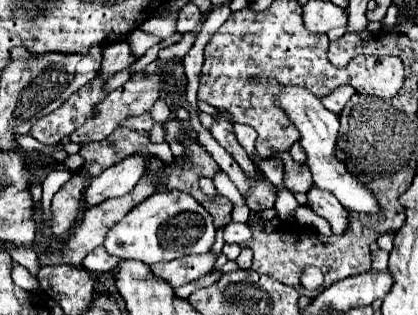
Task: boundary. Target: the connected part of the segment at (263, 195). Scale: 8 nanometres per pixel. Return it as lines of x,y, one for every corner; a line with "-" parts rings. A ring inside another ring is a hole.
249,179
249,185
251,185
251,191
245,195
245,205
251,211
263,211
275,205
277,187
273,183
269,183
267,179
263,179
261,183

